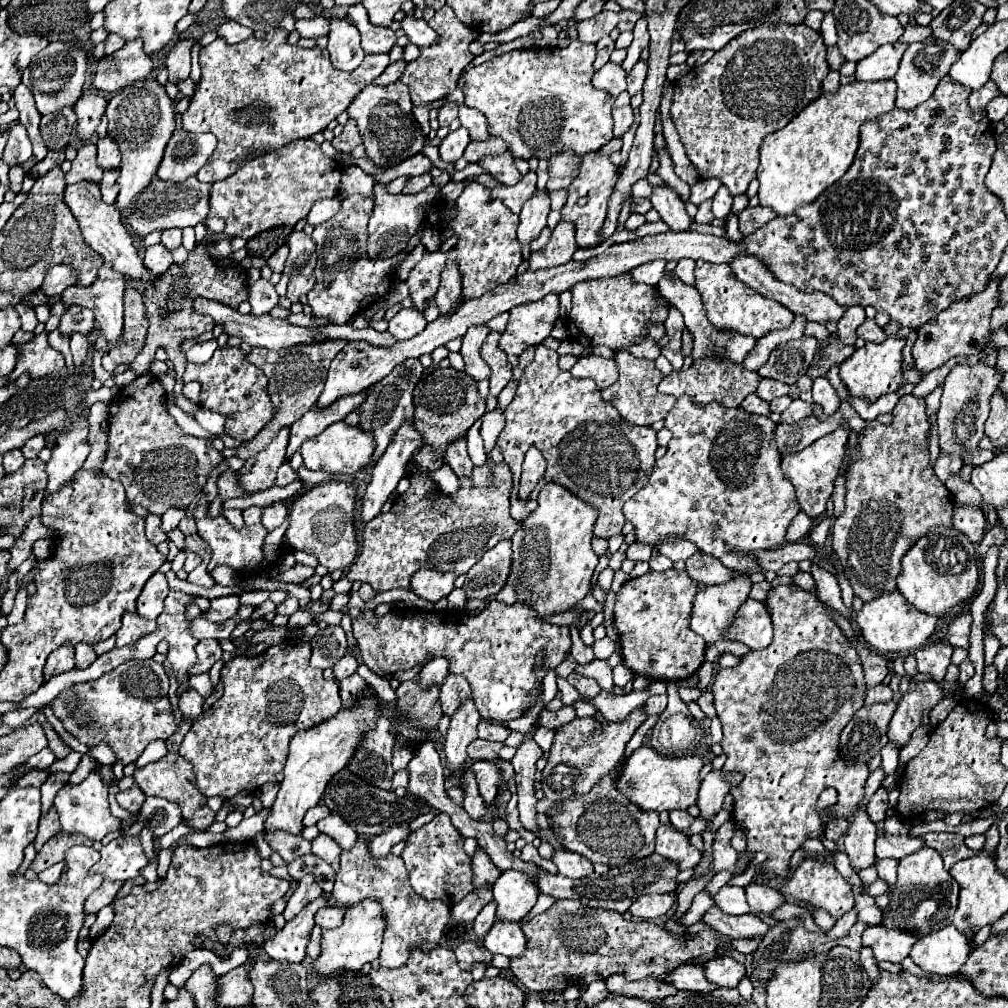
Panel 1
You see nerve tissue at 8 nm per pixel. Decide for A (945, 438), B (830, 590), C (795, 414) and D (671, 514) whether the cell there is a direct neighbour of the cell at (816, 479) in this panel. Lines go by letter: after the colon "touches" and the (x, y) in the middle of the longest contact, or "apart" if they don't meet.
A: apart
B: apart
C: apart
D: touches (790, 482)

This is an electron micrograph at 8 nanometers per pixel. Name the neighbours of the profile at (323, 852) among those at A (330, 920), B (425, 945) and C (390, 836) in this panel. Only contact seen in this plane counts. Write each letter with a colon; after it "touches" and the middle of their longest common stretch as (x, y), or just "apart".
A: apart
B: touches (339, 861)
C: apart

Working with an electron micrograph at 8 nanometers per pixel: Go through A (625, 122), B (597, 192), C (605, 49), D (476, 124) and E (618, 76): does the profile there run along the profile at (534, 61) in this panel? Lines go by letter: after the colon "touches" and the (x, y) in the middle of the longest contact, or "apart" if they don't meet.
A: touches (611, 117)
B: touches (590, 151)
C: touches (595, 58)
D: touches (481, 113)
E: touches (599, 88)

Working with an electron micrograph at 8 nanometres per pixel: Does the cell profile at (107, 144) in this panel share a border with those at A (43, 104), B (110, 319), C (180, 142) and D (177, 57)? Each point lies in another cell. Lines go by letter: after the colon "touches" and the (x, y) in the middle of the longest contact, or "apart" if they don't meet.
A: apart
B: apart
C: apart
D: apart

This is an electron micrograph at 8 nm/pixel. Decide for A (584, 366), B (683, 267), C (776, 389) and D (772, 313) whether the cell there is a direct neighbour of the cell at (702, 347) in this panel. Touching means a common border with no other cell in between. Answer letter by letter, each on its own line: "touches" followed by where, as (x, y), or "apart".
A: apart
B: touches (682, 281)
C: apart
D: touches (713, 324)

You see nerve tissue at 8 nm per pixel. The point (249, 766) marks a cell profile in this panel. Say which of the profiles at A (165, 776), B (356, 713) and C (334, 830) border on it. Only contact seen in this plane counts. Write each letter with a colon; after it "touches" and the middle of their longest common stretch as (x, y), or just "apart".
A: touches (193, 774)
B: touches (296, 734)
C: apart

